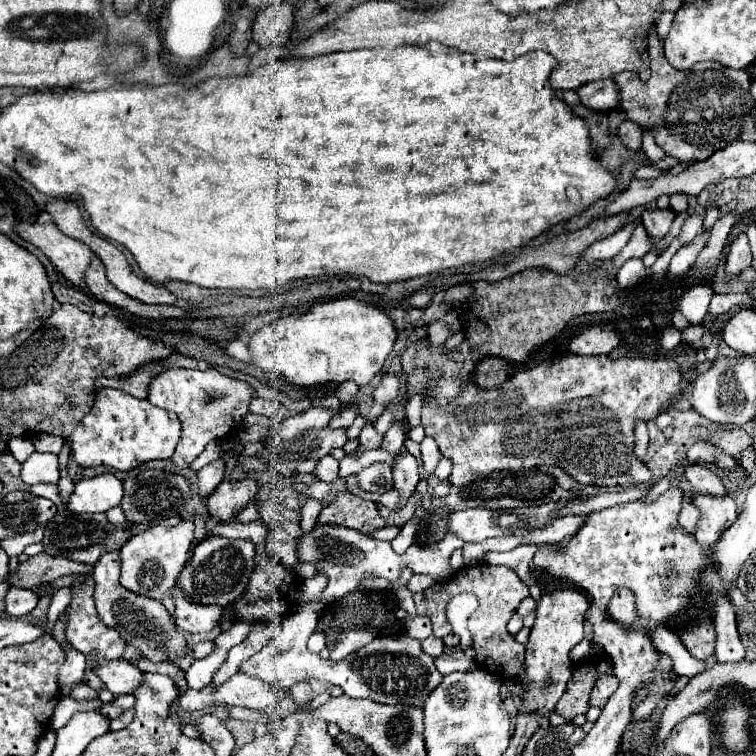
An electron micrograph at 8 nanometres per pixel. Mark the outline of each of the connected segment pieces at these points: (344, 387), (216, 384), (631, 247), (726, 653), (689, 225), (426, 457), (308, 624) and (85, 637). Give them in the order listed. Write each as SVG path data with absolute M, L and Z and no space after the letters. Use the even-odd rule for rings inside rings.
M346 381L338 387L336 391L336 397L342 401L342 405L352 405L356 401L356 395L358 395L358 385L354 381Z
M170 369L152 381L148 401L160 409L178 413L182 421L182 437L172 455L172 463L178 471L188 469L190 463L204 451L208 441L224 439L242 427L242 381L228 377L216 369ZM206 397L216 397L216 401L206 403Z
M638 223L636 229L634 229L634 233L632 233L632 237L630 237L630 241L628 241L628 245L614 257L614 267L620 269L624 265L624 261L628 261L630 257L644 257L650 251L650 245L648 243L650 243L648 241L648 233Z
M726 597L714 603L714 627L716 627L716 659L718 663L742 661L746 651L736 631L734 607Z
M692 215L692 217L686 219L680 237L682 237L684 245L686 245L686 243L690 243L696 235L700 235L702 231L704 231L704 227L702 227L702 217L700 217L700 215Z
M424 437L424 441L420 443L420 451L425 472L423 479L418 483L416 488L428 488L427 478L434 472L442 455L440 449L438 449L438 445L436 445L436 441L432 437Z
M314 603L302 605L294 615L282 621L282 633L262 651L244 661L240 671L282 689L290 689L300 681L316 679L342 687L344 695L348 697L362 697L388 705L424 707L428 695L442 683L442 675L434 667L434 659L422 651L420 641L410 637L380 637L342 661L324 661L320 655L314 655L306 649L306 641L315 631L323 610L323 606L318 607Z
M84 577L82 581L74 581L70 585L72 589L72 599L68 603L68 607L60 613L60 617L66 619L66 639L68 643L86 655L88 659L88 667L92 669L92 665L96 663L96 657L98 659L106 659L106 661L114 661L114 659L122 659L124 655L124 647L126 643L122 641L122 637L118 635L118 631L106 627L100 619L98 619L98 613L96 613L96 605L94 605L94 579L92 577Z

